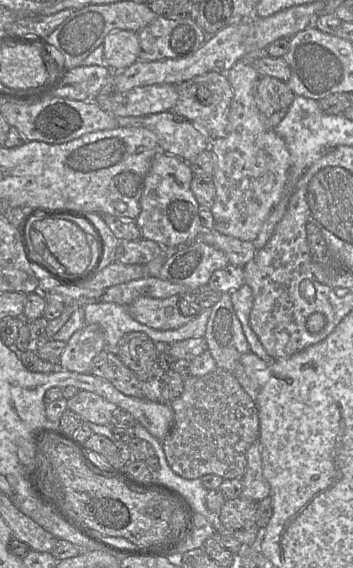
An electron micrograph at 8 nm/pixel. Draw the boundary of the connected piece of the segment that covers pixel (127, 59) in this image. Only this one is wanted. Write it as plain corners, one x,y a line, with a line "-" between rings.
113,30
103,41
105,66
111,71
122,71
139,60
137,33

